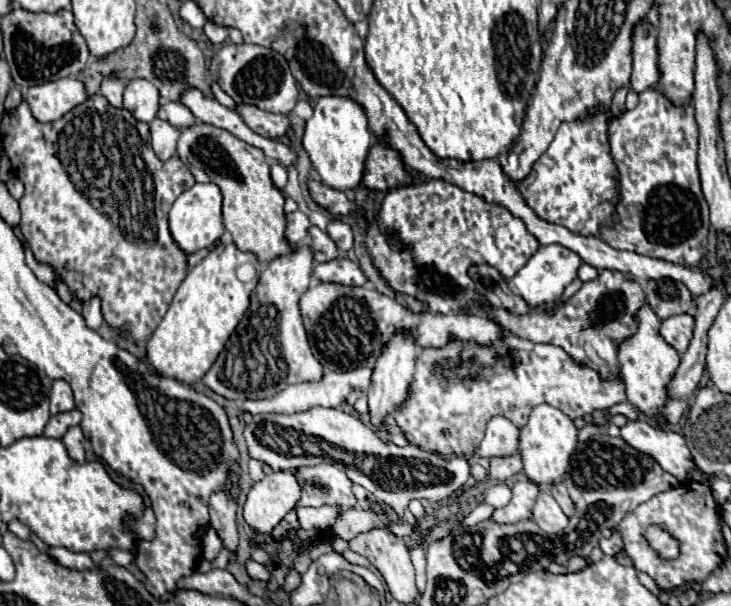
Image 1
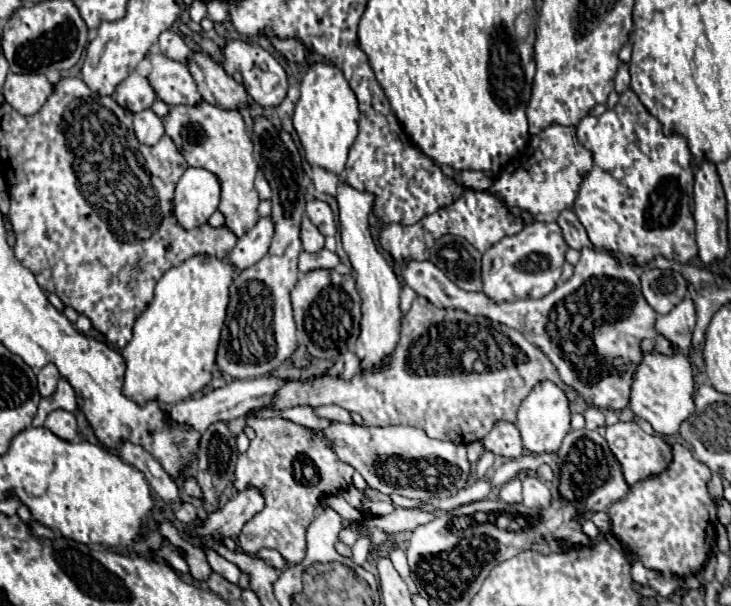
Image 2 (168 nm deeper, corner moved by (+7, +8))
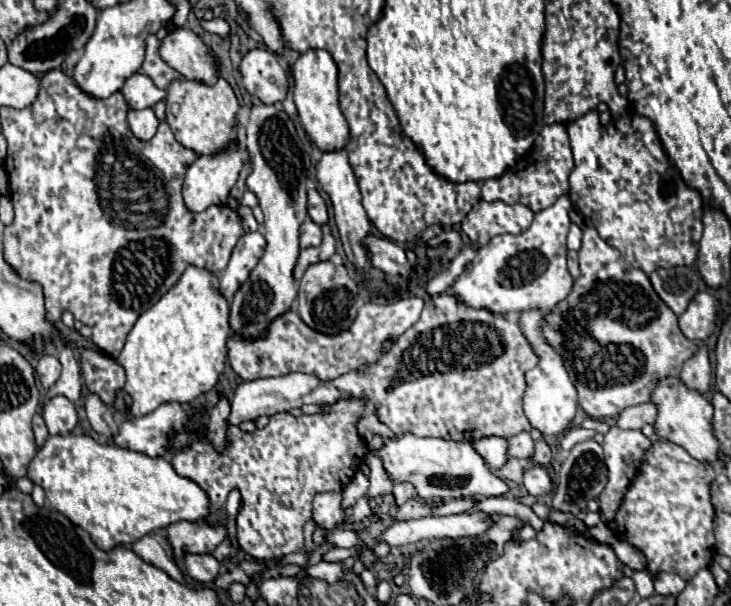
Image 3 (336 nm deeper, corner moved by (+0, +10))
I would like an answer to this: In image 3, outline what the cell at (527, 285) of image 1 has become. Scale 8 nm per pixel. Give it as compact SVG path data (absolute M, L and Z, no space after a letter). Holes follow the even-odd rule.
M559 197L555 205L535 213L531 227L519 235L497 235L487 245L477 249L477 257L465 267L465 273L455 281L457 299L471 307L483 307L501 315L523 311L551 311L563 301L573 285L567 269L567 233L571 201Z

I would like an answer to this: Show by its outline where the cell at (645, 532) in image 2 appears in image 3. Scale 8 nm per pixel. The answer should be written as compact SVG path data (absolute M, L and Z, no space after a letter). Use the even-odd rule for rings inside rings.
M655 441L647 451L641 471L625 493L615 515L617 535L637 547L647 557L647 571L677 573L689 581L699 569L705 569L713 557L713 519L711 479L715 471L703 461L695 461L683 447L671 441Z

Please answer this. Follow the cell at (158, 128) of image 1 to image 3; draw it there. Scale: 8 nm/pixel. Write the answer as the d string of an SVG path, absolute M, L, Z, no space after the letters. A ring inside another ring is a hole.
M141 109L141 111L129 111L127 115L127 121L129 121L129 127L133 131L133 135L137 139L143 139L143 141L149 141L153 139L153 135L157 133L157 127L159 127L159 119L155 117L153 109Z

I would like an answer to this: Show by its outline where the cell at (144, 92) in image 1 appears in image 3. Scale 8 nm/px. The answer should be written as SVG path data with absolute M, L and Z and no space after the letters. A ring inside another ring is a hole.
M135 73L131 75L123 89L121 89L127 105L131 109L145 109L145 107L153 107L155 103L163 101L167 97L167 93L163 89L159 89L145 73Z

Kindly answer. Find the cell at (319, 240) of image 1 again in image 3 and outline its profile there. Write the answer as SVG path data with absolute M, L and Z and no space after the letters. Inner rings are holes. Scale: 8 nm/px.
M309 217L301 225L301 247L319 247L323 241L323 231Z

